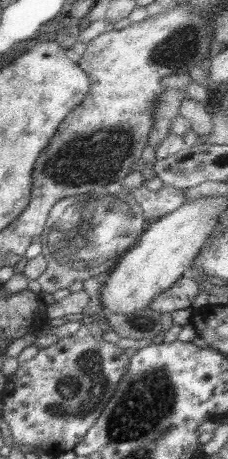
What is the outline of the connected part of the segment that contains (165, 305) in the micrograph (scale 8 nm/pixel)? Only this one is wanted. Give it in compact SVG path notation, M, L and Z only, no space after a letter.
M182 276L166 291L156 295L147 307L158 314L170 313L187 307L191 308L192 301L194 301L194 297L198 293L199 289L196 280Z

